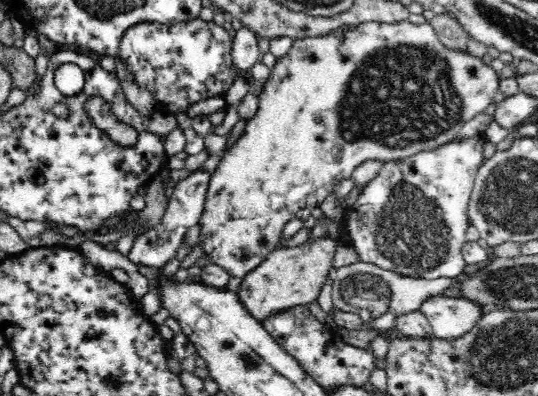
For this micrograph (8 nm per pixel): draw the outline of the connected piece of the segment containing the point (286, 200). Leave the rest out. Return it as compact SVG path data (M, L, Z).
M408 18L402 21L366 21L358 25L340 25L330 33L318 37L297 39L290 53L277 58L277 64L271 69L270 79L259 97L258 111L246 124L244 137L223 155L217 168L210 175L205 210L200 220L202 226L200 244L205 249L204 253L210 255L214 263L230 271L233 277L244 278L256 269L270 252L280 248L280 243L284 243L282 231L286 223L296 217L297 211L304 207L312 209L319 206L330 192L335 191L338 181L351 177L356 167L366 159L381 159L385 162L400 160L422 151L437 149L440 145L456 140L460 129L493 101L500 80L492 66L484 64L482 58L446 47L431 23L417 25Z

